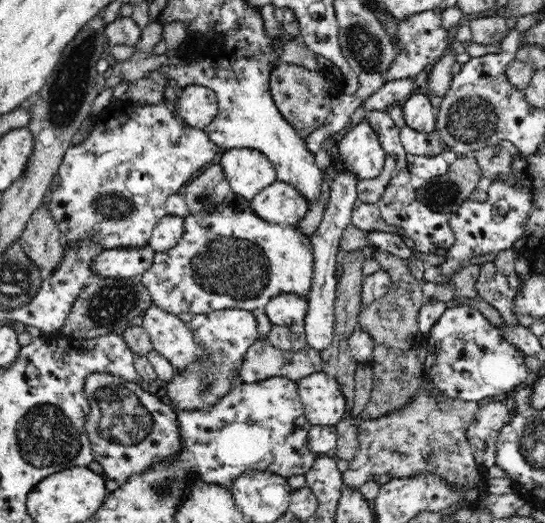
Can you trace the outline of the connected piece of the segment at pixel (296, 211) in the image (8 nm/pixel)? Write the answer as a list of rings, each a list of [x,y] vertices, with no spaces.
[[[275,181],[250,201],[253,212],[264,221],[296,227],[305,219],[310,204],[289,183]]]

